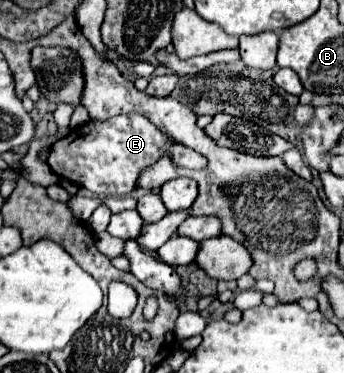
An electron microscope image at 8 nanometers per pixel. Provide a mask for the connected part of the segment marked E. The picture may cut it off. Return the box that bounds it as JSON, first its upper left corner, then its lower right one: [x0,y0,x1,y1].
[47,114,205,196]

